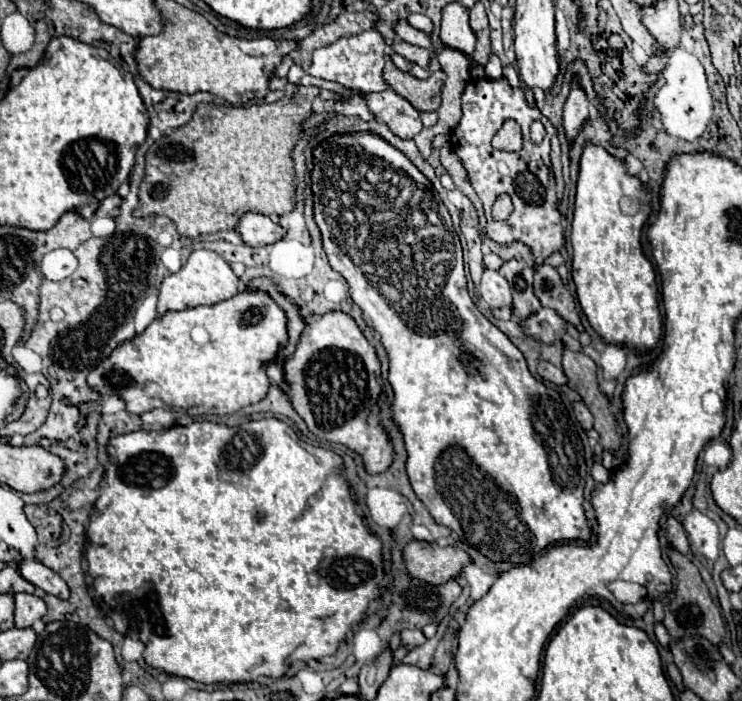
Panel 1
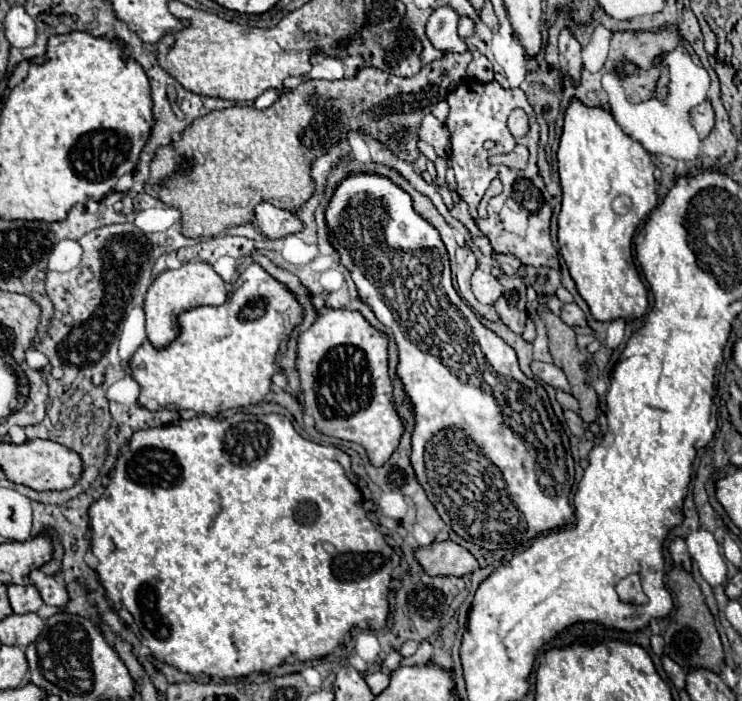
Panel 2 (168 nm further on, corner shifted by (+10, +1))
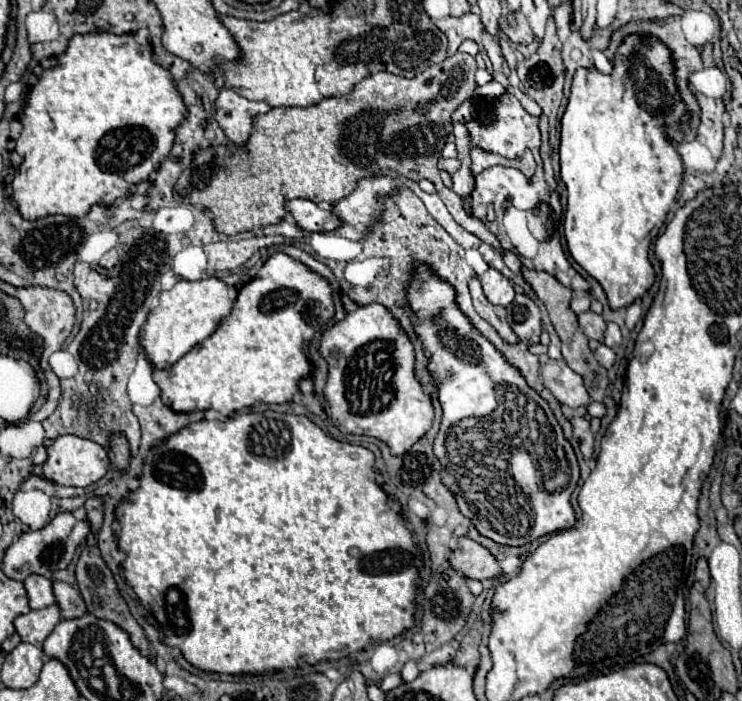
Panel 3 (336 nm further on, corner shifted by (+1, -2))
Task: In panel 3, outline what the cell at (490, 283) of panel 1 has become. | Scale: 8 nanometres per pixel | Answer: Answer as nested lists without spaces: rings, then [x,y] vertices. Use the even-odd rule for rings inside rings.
[[[487,269],[483,275],[481,275],[481,285],[483,285],[483,293],[485,297],[493,303],[493,305],[501,305],[501,307],[507,307],[513,297],[515,297],[515,291],[513,291],[513,285],[507,277],[503,277],[497,269]]]

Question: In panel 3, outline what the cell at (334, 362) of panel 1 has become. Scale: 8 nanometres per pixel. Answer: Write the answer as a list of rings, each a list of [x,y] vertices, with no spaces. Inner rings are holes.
[[[365,305],[349,313],[343,321],[337,321],[321,335],[319,353],[327,361],[327,381],[325,381],[325,399],[329,403],[329,417],[341,433],[351,435],[369,435],[387,443],[391,455],[405,455],[433,423],[433,405],[431,399],[423,393],[421,383],[413,375],[415,353],[409,337],[391,317],[383,305]]]

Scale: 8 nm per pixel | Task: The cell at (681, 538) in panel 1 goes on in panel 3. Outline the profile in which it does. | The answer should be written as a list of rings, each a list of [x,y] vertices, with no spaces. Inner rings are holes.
[[[699,557],[697,559],[697,565],[695,565],[695,577],[697,577],[697,581],[703,585],[703,587],[707,587],[709,585],[709,567],[707,567],[707,559],[703,559],[703,557]]]

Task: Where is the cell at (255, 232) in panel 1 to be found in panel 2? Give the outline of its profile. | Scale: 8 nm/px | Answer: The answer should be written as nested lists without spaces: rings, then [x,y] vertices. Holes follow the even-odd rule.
[[[260,202],[254,208],[256,220],[254,224],[268,236],[268,238],[284,238],[304,228],[304,222],[292,210],[284,210],[272,206],[270,202]]]

